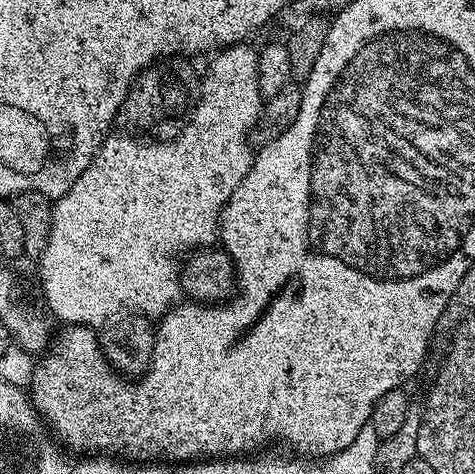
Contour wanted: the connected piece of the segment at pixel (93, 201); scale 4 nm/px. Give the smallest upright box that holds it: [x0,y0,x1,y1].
[38,42,262,329]

